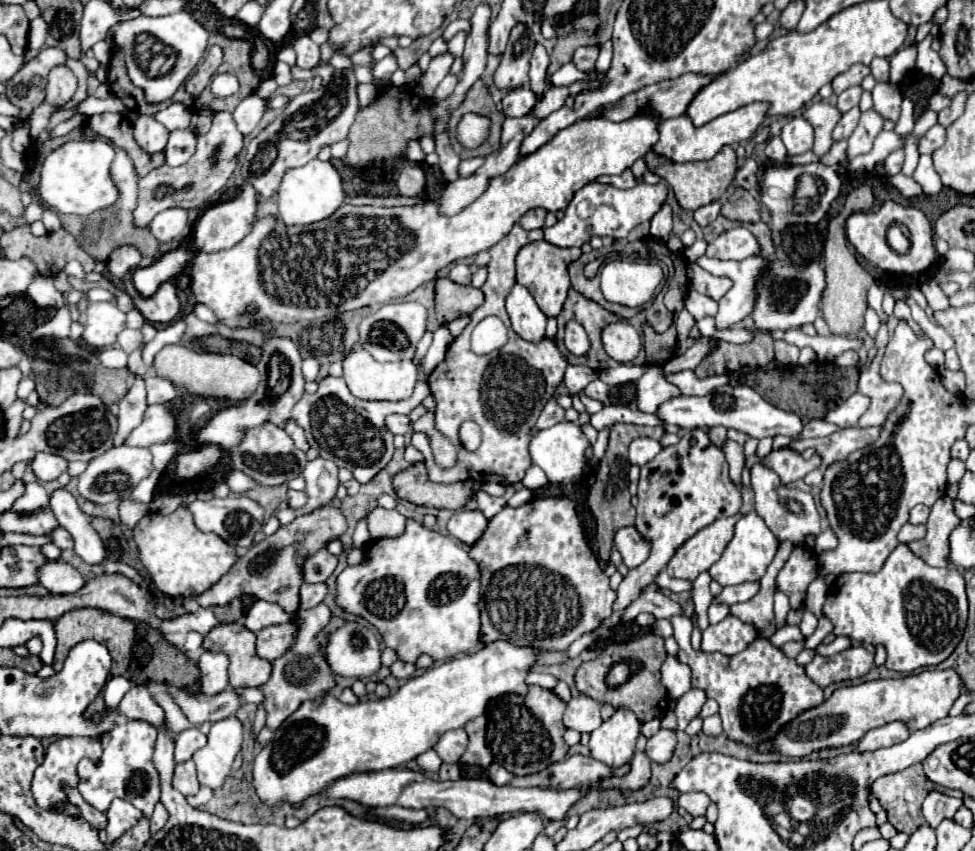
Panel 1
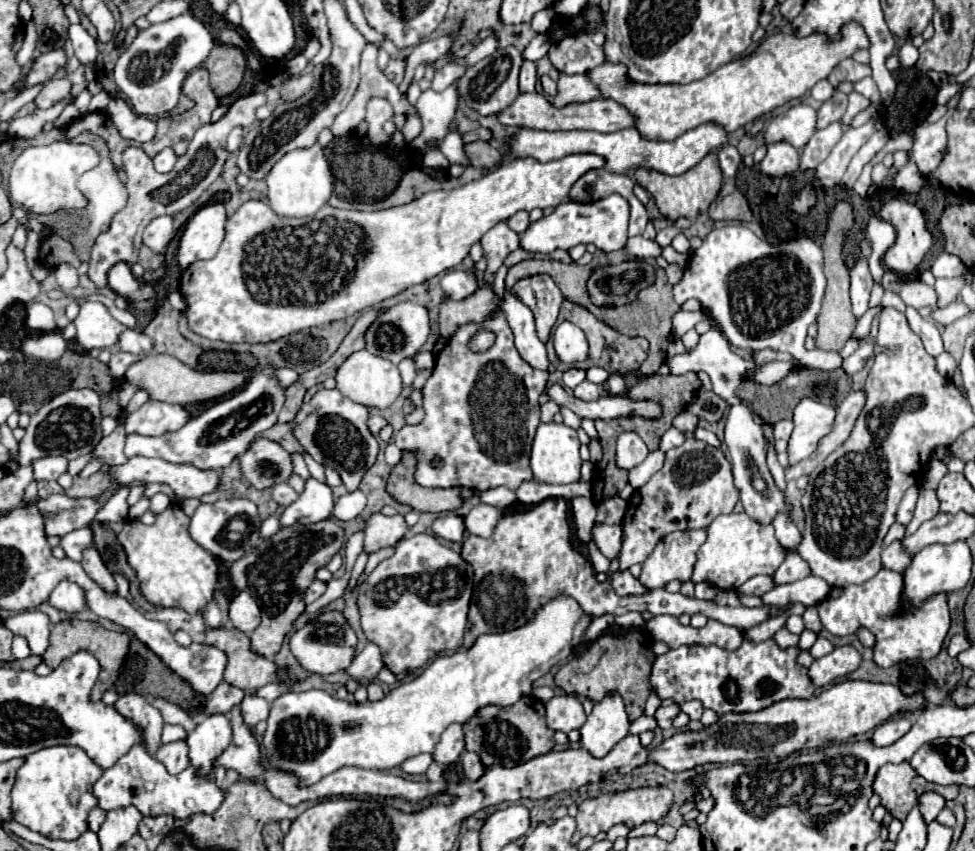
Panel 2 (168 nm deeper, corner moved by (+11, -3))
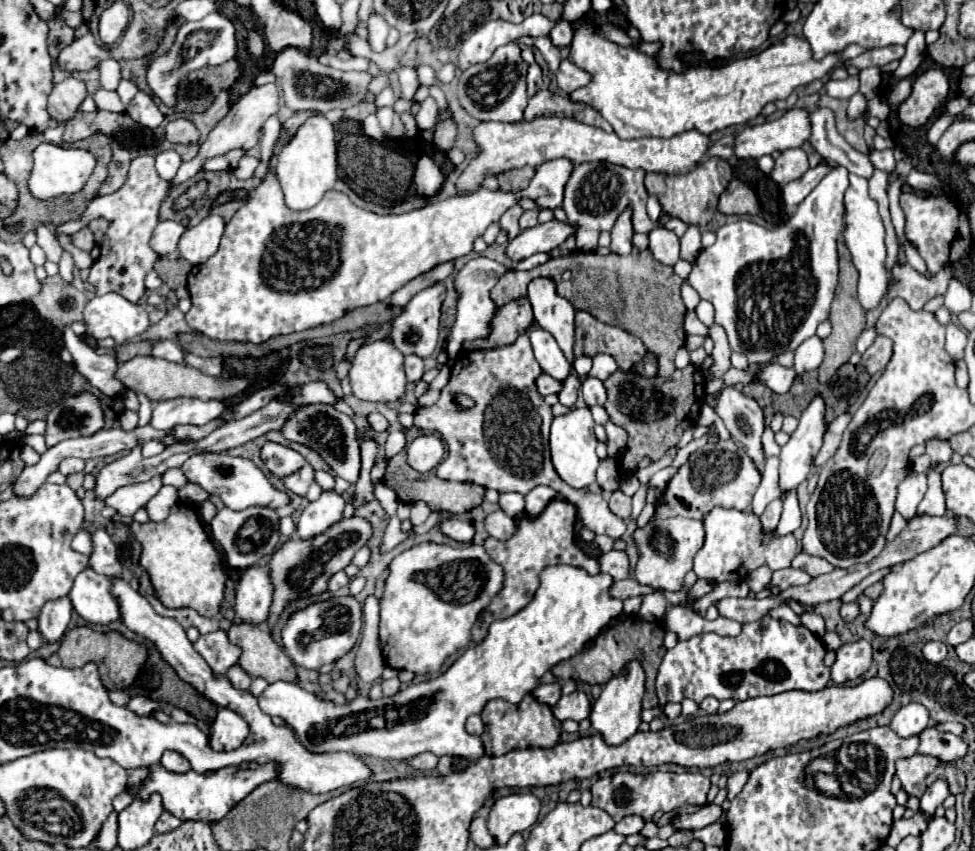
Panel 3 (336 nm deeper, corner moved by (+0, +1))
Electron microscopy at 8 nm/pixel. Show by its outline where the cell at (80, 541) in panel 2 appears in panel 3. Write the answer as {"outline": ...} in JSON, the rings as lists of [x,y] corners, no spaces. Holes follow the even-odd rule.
{"outline":[[[93,530],[93,540],[95,540],[95,552],[91,554],[89,566],[105,574],[109,578],[123,578],[123,566],[117,558],[117,548],[111,540],[111,536],[105,530]]]}

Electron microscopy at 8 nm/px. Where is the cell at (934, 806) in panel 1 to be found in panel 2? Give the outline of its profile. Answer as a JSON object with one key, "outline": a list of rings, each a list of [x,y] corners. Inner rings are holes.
{"outline":[[[924,792],[924,794],[918,798],[918,808],[920,808],[922,820],[924,820],[926,824],[930,824],[944,806],[946,806],[946,800],[944,800],[940,794],[936,794],[936,792]]]}

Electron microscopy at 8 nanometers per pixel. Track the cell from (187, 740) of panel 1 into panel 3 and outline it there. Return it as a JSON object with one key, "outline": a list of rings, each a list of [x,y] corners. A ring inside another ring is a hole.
{"outline":[[[165,752],[161,756],[161,766],[167,768],[169,772],[177,772],[177,774],[185,774],[191,770],[191,764],[187,764],[187,760],[183,756],[179,756],[179,752]]]}

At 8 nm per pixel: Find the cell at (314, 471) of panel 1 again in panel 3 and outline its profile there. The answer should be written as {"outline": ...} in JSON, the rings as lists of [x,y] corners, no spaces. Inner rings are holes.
{"outline":[[[323,492],[319,500],[309,502],[309,506],[303,510],[297,534],[301,540],[311,540],[319,534],[323,534],[327,528],[337,524],[343,516],[345,500],[337,492]]]}

